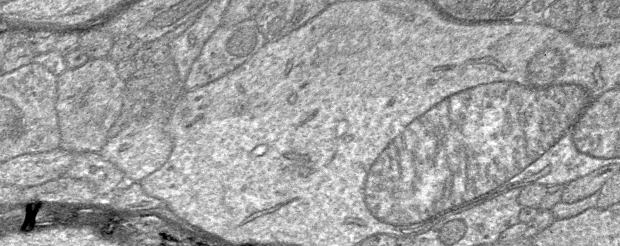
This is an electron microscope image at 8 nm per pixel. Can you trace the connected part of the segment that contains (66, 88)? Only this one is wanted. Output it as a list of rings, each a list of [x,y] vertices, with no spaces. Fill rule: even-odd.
[[[109,57],[90,59],[75,69],[66,69],[57,76],[56,111],[61,134],[61,149],[72,153],[99,153],[108,141],[108,132],[121,114],[124,103],[124,81],[117,72],[117,63]]]

